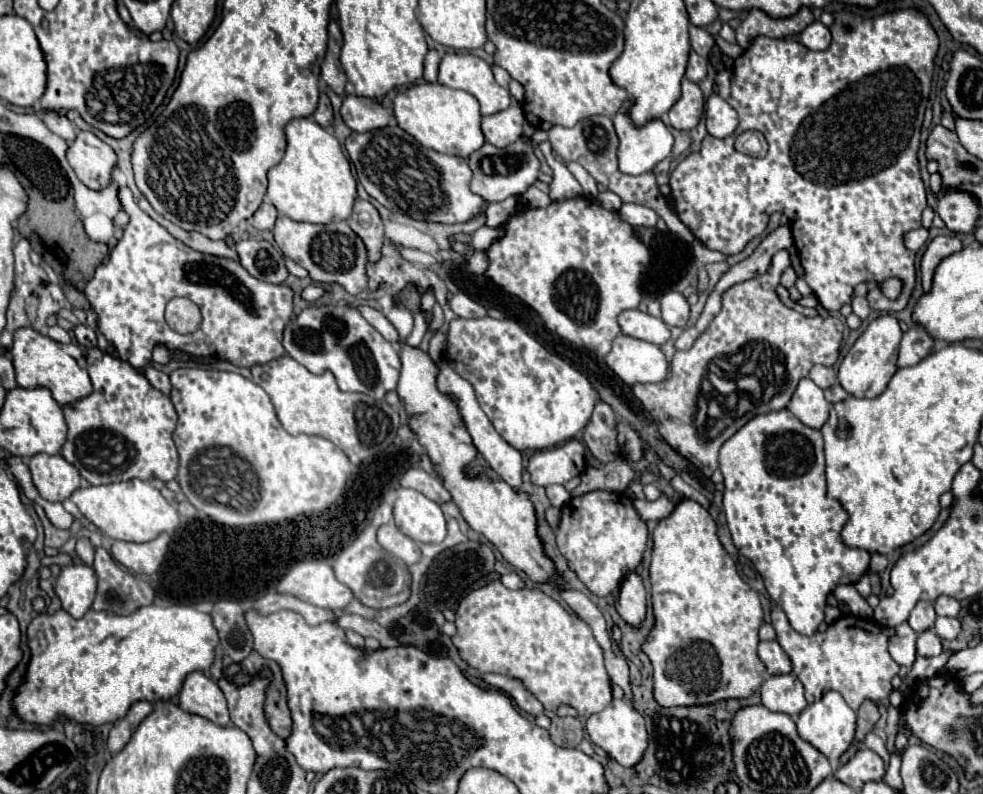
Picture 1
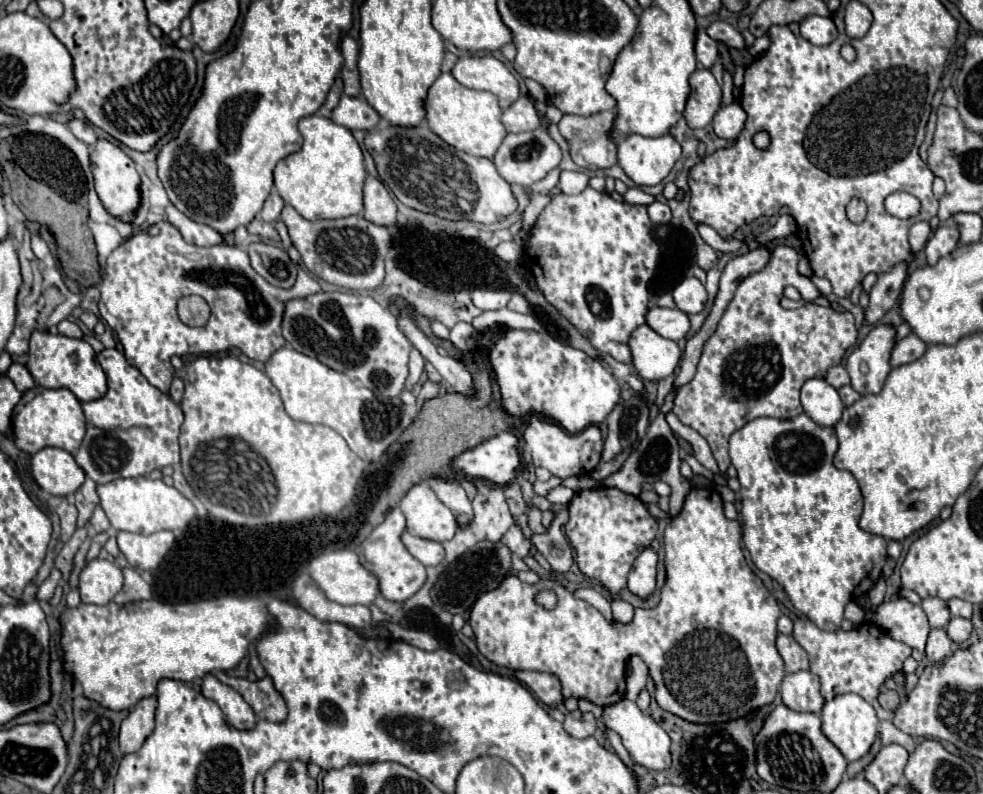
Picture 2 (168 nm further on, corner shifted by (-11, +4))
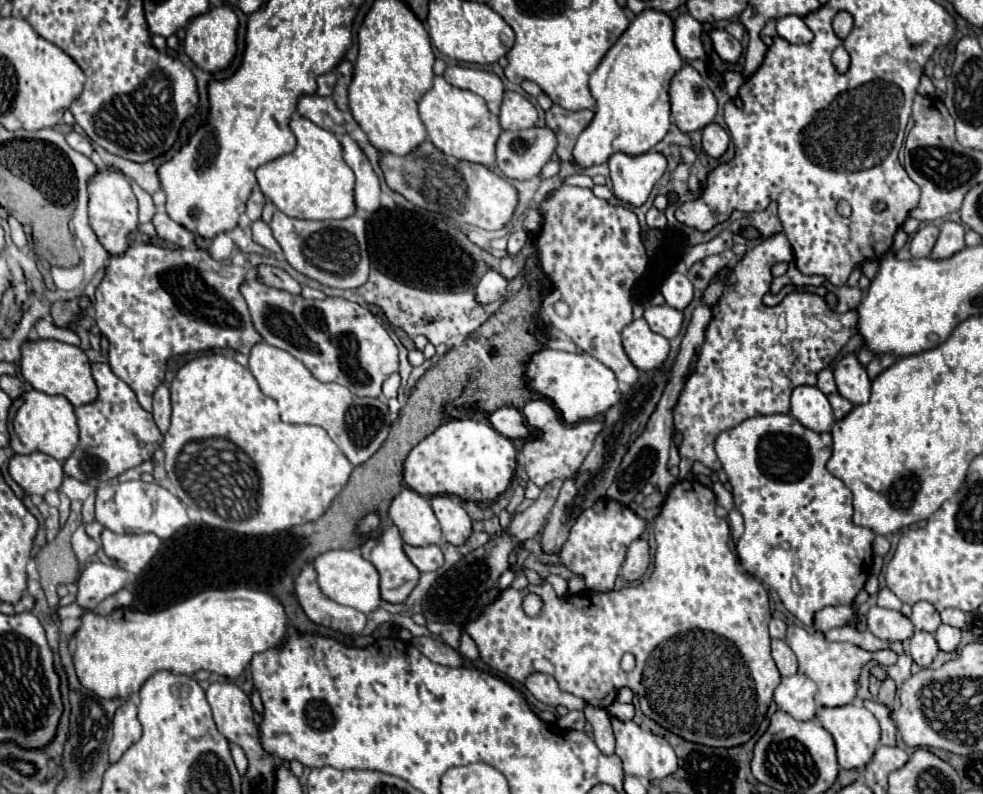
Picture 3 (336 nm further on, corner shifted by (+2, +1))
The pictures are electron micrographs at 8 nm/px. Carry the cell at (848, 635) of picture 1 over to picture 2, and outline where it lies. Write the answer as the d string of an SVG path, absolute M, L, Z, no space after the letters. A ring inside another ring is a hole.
M798 618L794 622L794 640L808 652L810 670L820 678L822 696L832 700L838 694L858 694L866 702L872 702L880 694L880 686L894 672L902 670L902 662L910 656L910 648L874 624L862 624L852 632L824 632L816 628L808 618Z

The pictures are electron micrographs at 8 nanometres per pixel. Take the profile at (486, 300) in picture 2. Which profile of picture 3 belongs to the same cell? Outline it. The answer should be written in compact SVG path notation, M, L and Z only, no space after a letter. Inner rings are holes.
M487 271L485 277L473 289L475 301L479 305L489 305L489 303L493 303L505 295L505 287L507 287L505 277L501 277L497 271Z

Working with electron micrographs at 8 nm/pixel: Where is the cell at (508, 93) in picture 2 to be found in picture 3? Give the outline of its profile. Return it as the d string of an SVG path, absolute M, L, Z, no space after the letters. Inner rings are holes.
M449 65L443 73L445 81L449 81L451 85L459 87L459 89L467 89L477 93L479 97L483 97L489 105L491 113L499 113L501 107L501 99L503 99L503 81L485 69L473 69L473 67L465 67L465 65Z

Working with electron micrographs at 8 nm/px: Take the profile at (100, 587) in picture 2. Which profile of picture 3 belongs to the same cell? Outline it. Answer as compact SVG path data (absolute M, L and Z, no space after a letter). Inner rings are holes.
M91 561L77 581L77 605L83 609L95 609L103 599L123 589L127 577L129 575L119 565Z

